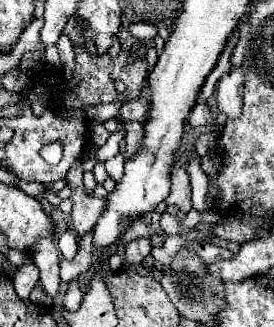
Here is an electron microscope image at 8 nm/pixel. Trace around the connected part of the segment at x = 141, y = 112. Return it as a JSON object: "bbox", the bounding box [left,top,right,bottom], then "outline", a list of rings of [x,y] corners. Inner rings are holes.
{"bbox":[120,98,148,122],"outline":[[[140,98],[136,102],[128,102],[120,108],[120,118],[122,122],[128,122],[128,120],[138,120],[138,122],[144,122],[146,120],[146,114],[148,114],[148,100],[146,98]]]}

